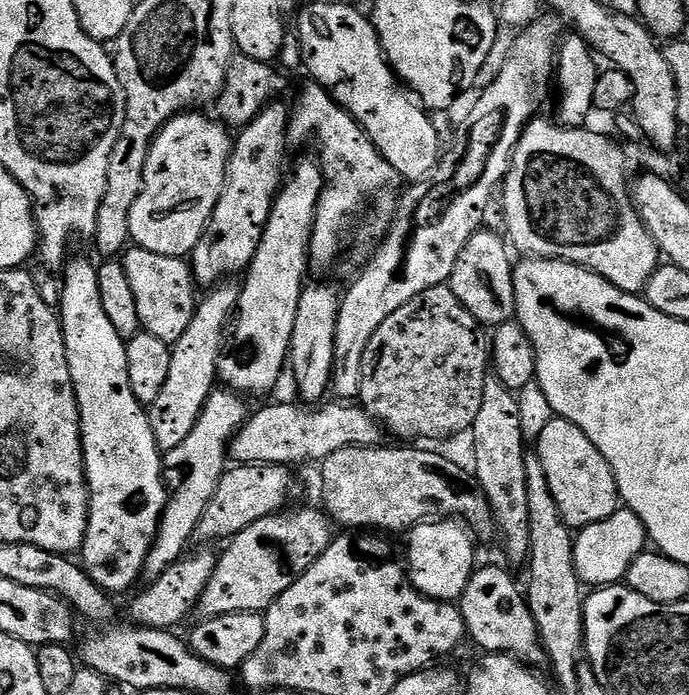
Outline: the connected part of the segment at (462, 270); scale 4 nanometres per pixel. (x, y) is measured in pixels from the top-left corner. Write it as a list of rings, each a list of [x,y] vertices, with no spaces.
[[[487,230],[474,233],[470,242],[462,246],[462,254],[458,254],[458,262],[454,262],[450,281],[454,298],[458,298],[458,302],[462,302],[462,306],[472,317],[488,330],[495,330],[499,324],[509,323],[516,314],[512,278],[514,260],[508,257],[510,248],[505,237],[501,233],[500,236],[496,232],[487,232]]]

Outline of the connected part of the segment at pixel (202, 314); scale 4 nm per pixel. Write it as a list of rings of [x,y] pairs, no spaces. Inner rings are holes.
[[[224,282],[209,292],[212,293],[205,300],[203,297],[197,303],[196,317],[190,322],[190,326],[186,326],[186,334],[182,334],[182,338],[178,338],[172,348],[166,386],[162,386],[158,399],[146,408],[150,430],[154,430],[154,442],[161,453],[174,450],[174,446],[180,445],[190,435],[190,430],[194,430],[194,422],[198,422],[210,394],[218,384],[216,363],[220,361],[220,347],[224,340],[226,344],[226,329],[236,311],[240,290],[235,283],[232,285],[232,282]]]

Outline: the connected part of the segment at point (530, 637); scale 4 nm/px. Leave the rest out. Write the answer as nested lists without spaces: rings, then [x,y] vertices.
[[[477,567],[473,571],[464,595],[458,601],[460,613],[464,615],[464,626],[470,640],[488,654],[507,654],[529,665],[543,665],[546,657],[540,644],[540,635],[534,618],[528,609],[525,593],[512,581],[504,568]]]

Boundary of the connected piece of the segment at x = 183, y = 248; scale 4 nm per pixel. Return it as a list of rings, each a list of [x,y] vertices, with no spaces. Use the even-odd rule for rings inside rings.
[[[189,110],[175,116],[156,135],[150,146],[146,158],[144,185],[134,206],[130,206],[130,240],[135,247],[145,248],[163,256],[188,258],[191,257],[194,246],[198,246],[208,219],[214,214],[214,206],[218,206],[218,198],[226,182],[228,159],[234,145],[233,133],[219,119],[211,115],[203,116],[202,113],[200,110]]]

